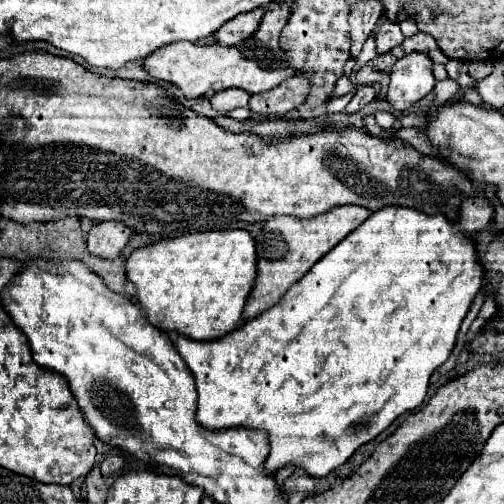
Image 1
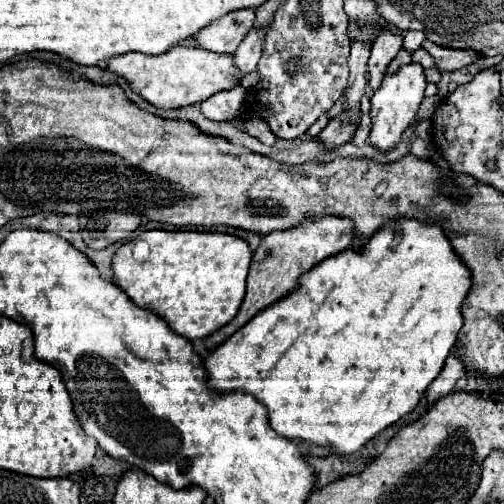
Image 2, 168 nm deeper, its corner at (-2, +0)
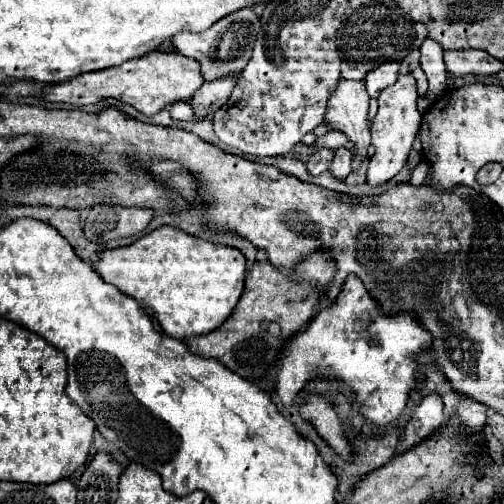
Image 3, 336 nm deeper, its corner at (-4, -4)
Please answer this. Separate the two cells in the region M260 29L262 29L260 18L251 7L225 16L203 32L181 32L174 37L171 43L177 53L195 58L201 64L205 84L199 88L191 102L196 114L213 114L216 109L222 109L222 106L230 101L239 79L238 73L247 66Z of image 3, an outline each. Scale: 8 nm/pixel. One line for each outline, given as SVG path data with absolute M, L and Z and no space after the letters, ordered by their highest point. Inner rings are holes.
M253 7L243 8L242 11L225 16L218 23L203 32L181 32L171 41L178 54L195 58L201 64L203 79L212 82L216 78L228 76L228 73L241 73L251 58L255 41L261 27Z
M228 73L228 76L216 78L212 82L205 81L191 102L196 114L213 114L216 109L222 109L230 101L237 79L238 73Z

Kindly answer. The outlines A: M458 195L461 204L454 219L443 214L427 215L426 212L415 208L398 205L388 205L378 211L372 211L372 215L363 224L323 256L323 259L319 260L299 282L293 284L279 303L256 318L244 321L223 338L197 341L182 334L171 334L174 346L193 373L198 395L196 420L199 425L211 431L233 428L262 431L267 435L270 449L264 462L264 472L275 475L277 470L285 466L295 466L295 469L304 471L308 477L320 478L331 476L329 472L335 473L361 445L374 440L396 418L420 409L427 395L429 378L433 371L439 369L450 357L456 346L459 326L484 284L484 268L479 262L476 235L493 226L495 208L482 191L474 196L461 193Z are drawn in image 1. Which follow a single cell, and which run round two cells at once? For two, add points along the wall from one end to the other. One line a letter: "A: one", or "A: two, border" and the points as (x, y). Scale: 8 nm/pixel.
A: one

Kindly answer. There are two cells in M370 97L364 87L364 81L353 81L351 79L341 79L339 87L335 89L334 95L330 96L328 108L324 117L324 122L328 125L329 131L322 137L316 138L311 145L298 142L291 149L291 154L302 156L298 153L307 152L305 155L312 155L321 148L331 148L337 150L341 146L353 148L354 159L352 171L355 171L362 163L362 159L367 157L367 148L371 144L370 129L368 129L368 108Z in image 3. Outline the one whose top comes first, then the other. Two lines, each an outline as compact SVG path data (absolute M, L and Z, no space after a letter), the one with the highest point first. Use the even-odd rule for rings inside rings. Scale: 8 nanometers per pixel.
M341 79L334 95L330 96L324 117L329 130L344 133L354 145L352 171L368 156L367 148L371 144L370 129L367 125L369 99L364 81Z
M329 130L322 137L316 138L315 143L311 145L305 145L302 144L302 142L298 142L295 146L293 146L290 152L295 156L302 156L298 153L307 152L305 155L309 156L321 148L331 148L332 150L337 150L337 148L341 148L341 146L345 146L345 148L354 147L344 133L341 133L338 130Z

